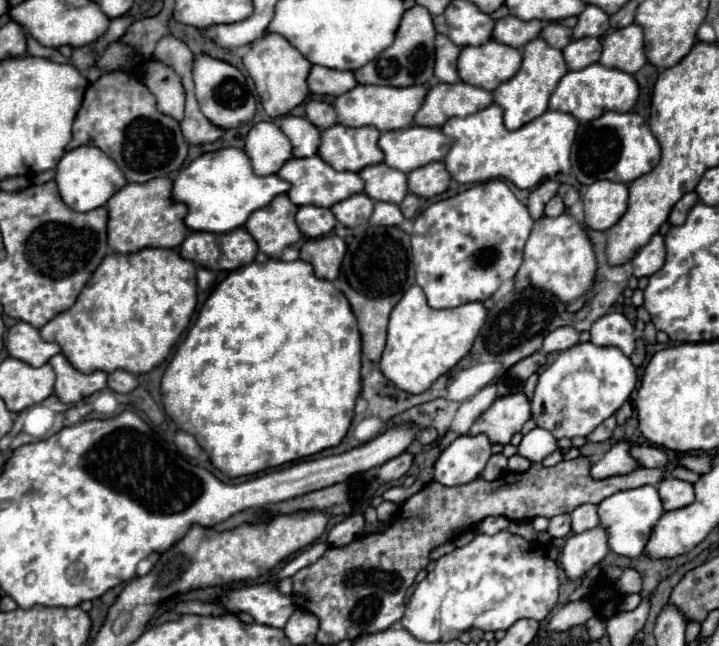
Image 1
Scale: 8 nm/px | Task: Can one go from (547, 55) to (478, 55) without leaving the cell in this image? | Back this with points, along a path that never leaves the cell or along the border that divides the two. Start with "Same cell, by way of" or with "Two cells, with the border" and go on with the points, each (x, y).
Two cells, with the border (492, 92), (496, 87), (500, 86), (500, 83), (511, 79), (512, 75), (515, 75), (516, 71), (520, 70), (520, 63), (523, 63), (522, 49)

